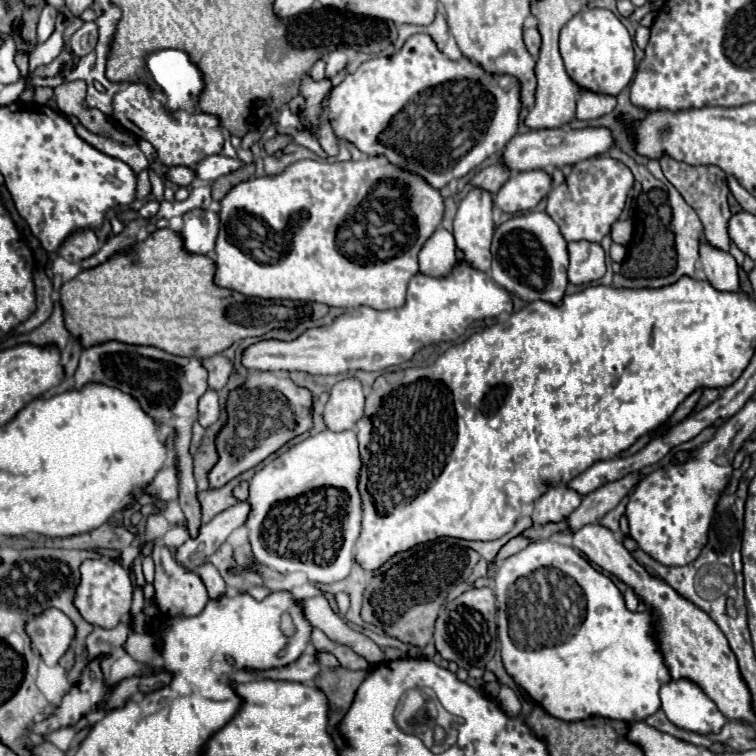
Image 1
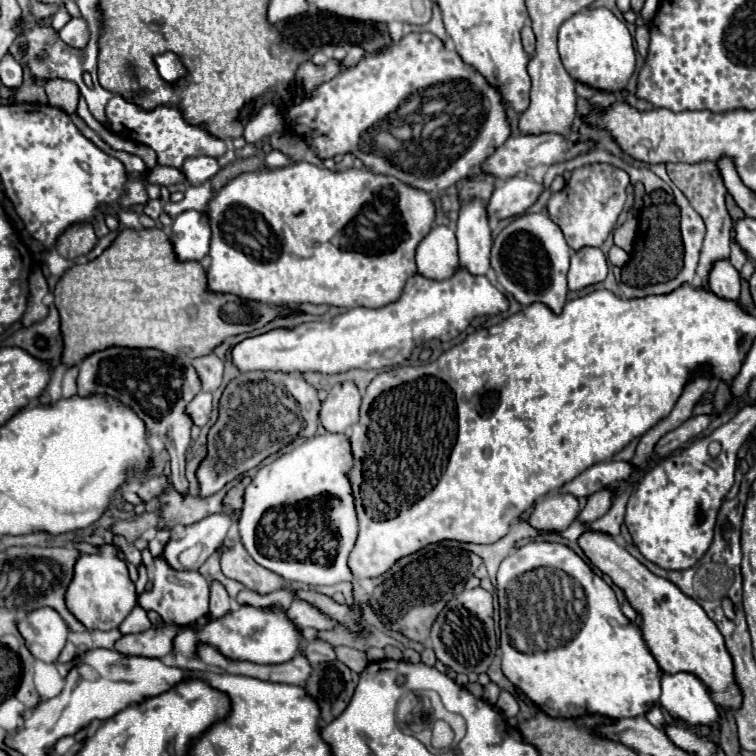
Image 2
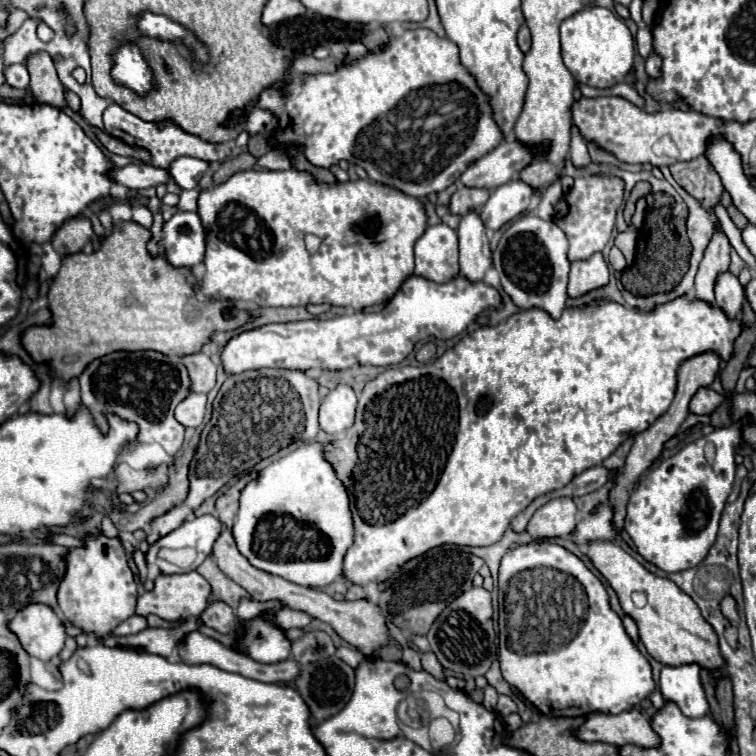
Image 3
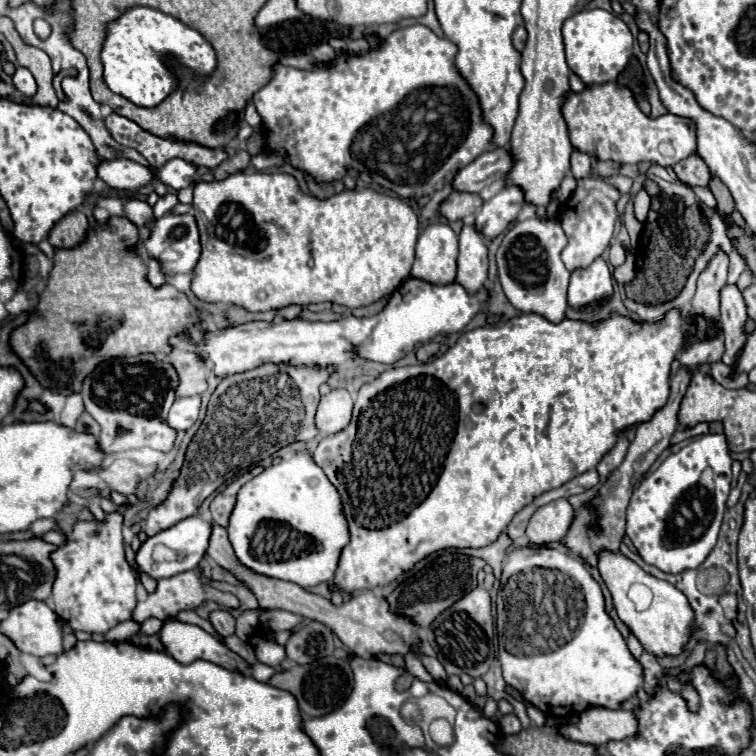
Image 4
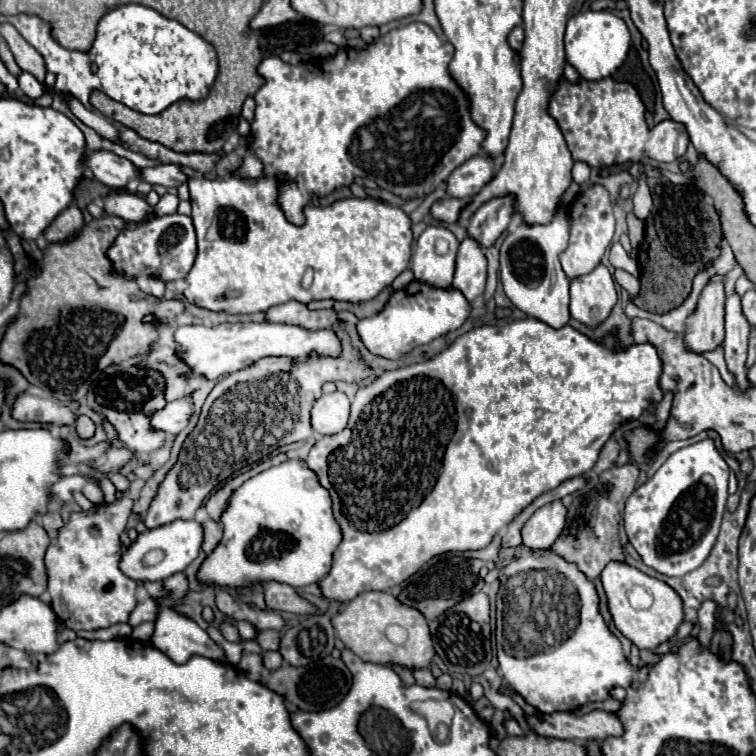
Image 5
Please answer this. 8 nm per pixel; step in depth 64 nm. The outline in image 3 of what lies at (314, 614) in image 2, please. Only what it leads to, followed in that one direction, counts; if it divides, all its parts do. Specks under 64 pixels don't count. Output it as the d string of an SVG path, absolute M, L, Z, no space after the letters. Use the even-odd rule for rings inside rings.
M282 608L274 614L274 622L282 628L282 630L288 630L288 628L304 628L312 622L312 616L304 614L304 612L298 612L298 610L290 610L290 608Z

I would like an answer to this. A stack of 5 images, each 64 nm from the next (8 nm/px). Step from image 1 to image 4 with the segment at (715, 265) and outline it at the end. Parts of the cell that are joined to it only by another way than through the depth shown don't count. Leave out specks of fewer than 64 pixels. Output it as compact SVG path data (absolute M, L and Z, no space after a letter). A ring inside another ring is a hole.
M724 286L722 292L720 292L720 312L722 312L722 318L720 318L720 324L722 324L722 330L724 330L724 336L726 336L726 352L722 356L722 360L726 364L734 364L740 350L744 348L746 344L746 320L748 320L748 314L746 314L746 304L742 300L742 294L736 286Z

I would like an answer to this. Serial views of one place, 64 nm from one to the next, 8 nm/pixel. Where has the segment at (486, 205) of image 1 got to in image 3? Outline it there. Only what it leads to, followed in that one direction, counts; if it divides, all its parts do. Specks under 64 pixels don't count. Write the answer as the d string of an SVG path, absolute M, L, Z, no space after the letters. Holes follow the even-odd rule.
M476 212L462 216L458 226L460 242L460 276L470 282L480 282L490 268L490 248L486 238L486 228Z

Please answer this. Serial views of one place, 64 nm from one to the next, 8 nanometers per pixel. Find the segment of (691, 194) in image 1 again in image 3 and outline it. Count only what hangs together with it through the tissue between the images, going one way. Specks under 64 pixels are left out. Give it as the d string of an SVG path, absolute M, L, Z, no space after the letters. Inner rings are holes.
M698 156L696 160L688 162L676 162L670 166L670 172L674 180L694 198L702 200L704 208L712 210L712 206L718 202L724 186L710 166L710 162L704 156ZM714 234L712 242L706 248L704 260L700 262L698 274L696 274L696 300L708 300L708 304L716 302L716 296L712 296L712 288L716 286L716 276L720 272L728 272L730 264L730 242L724 234Z

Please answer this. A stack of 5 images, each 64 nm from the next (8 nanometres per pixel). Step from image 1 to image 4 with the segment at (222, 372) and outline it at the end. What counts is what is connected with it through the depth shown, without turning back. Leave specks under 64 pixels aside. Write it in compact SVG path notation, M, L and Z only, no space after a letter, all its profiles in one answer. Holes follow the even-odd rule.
M172 336L168 344L172 346L172 350L170 354L166 354L166 360L176 368L176 374L180 376L180 384L176 386L176 398L202 394L206 390L208 366L200 362L194 348L178 336Z

